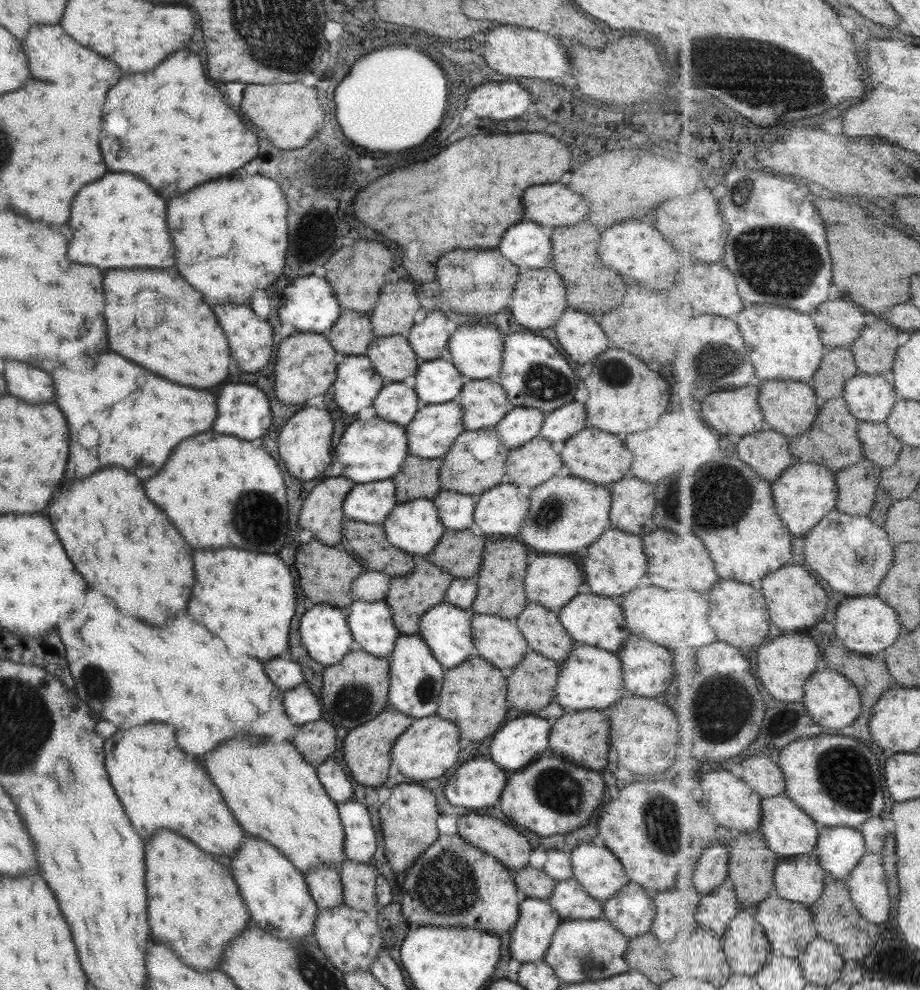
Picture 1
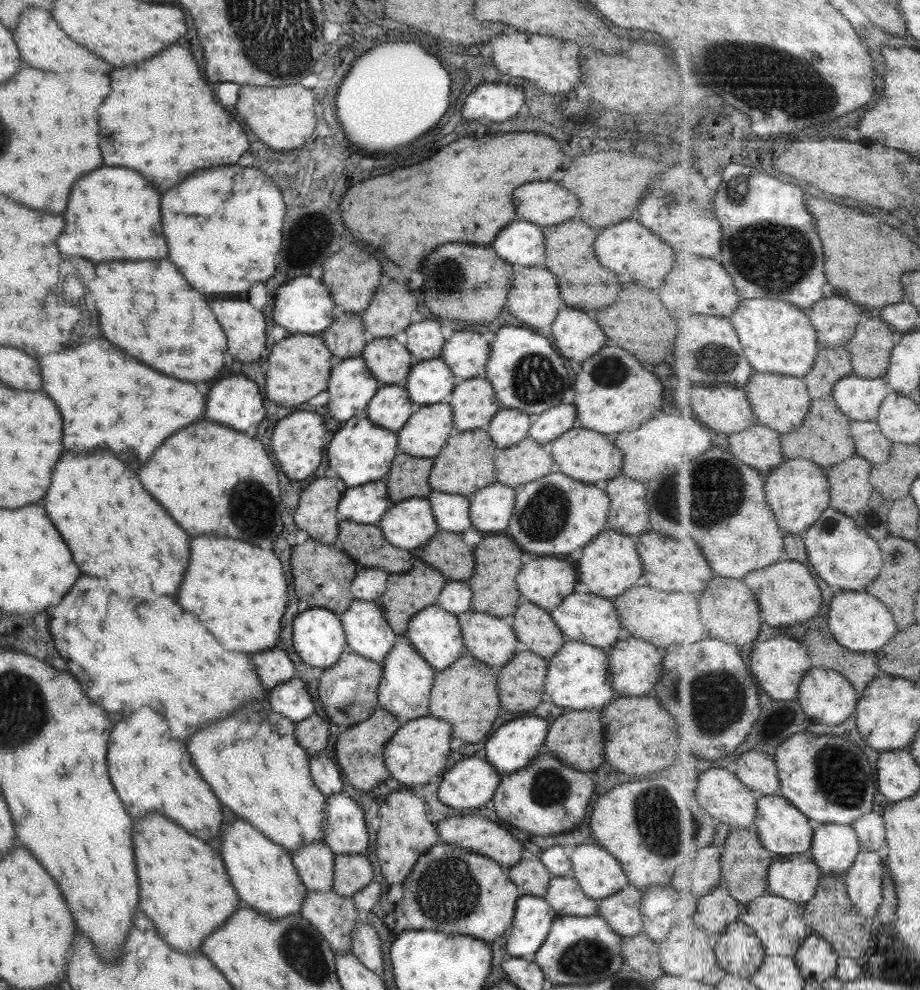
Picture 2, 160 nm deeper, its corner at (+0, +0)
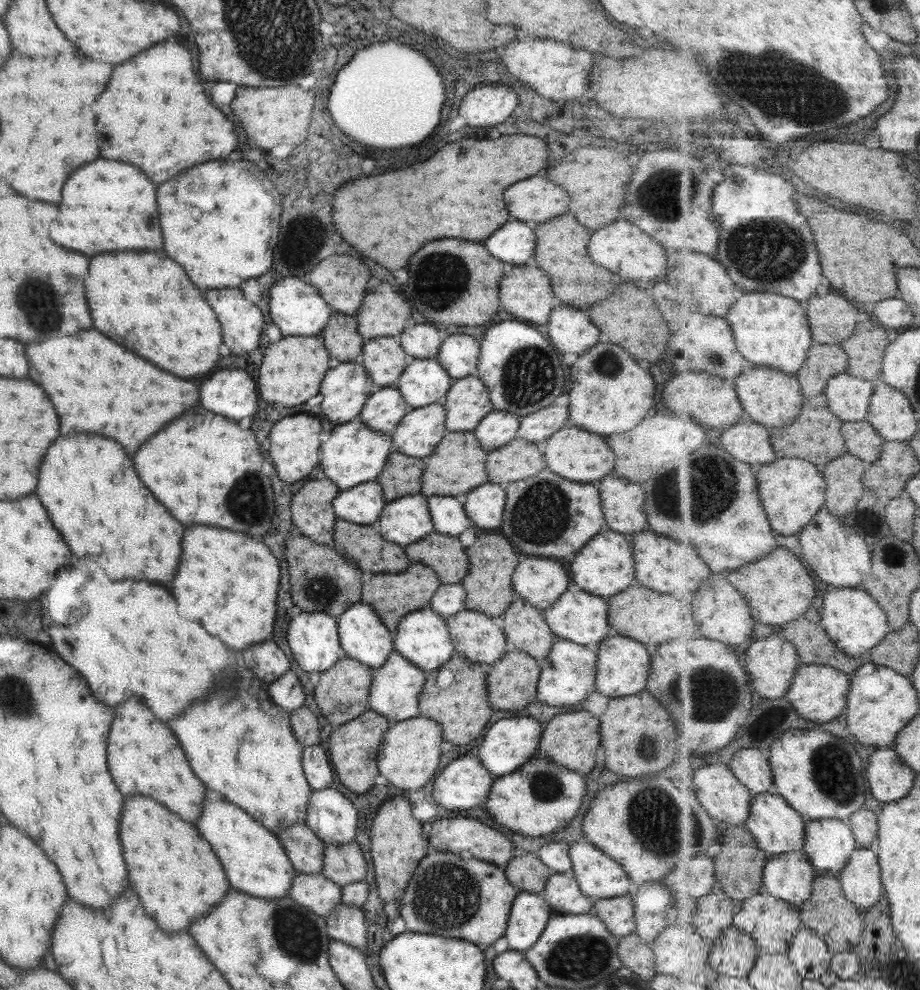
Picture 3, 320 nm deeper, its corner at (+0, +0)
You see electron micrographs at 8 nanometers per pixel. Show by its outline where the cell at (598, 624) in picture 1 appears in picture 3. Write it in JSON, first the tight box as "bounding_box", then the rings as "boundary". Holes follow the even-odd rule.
{"bounding_box":[545,592,608,647],"boundary":[[[563,592],[553,606],[545,610],[545,622],[551,632],[559,639],[563,639],[578,645],[594,647],[606,637],[608,625],[607,606],[601,598],[595,598],[585,592]]]}

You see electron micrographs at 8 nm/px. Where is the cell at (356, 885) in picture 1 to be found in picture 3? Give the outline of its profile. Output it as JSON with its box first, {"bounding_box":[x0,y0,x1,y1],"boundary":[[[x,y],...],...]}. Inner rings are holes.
{"bounding_box":[320,841,367,886],"boundary":[[[355,841],[324,844],[322,853],[320,872],[327,880],[339,886],[364,880],[367,865]]]}

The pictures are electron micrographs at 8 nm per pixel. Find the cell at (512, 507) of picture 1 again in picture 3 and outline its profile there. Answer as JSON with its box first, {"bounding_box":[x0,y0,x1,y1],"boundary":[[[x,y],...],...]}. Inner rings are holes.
{"bounding_box":[462,482,504,528],"boundary":[[[487,482],[466,493],[462,507],[473,526],[495,528],[501,520],[504,500],[504,486]]]}

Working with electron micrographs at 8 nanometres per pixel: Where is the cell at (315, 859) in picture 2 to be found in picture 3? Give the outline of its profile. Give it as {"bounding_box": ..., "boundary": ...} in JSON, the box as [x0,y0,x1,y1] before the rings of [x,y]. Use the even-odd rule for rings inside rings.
{"bounding_box":[275,821,324,873],"boundary":[[[303,821],[291,823],[275,836],[296,872],[321,873],[324,844]]]}

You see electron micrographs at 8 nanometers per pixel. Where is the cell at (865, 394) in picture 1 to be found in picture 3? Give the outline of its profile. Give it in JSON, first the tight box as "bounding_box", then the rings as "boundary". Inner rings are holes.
{"bounding_box":[824,373,875,423],"boundary":[[[847,373],[836,374],[826,386],[824,392],[828,400],[831,400],[829,407],[845,423],[867,421],[870,416],[870,400],[875,392],[874,381],[857,378]]]}

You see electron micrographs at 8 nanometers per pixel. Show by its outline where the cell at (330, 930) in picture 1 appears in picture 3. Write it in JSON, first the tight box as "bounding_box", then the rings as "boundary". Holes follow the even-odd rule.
{"bounding_box":[286,873,341,918],"boundary":[[[322,873],[293,875],[286,895],[312,914],[325,918],[340,902],[341,887]]]}

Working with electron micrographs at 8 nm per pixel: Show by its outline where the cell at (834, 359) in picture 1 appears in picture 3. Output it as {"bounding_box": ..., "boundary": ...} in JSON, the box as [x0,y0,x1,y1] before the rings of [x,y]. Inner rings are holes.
{"bounding_box":[796,341,850,398],"boundary":[[[813,341],[805,366],[796,372],[802,383],[805,398],[821,394],[828,382],[839,373],[847,373],[850,359],[841,344],[818,343]]]}

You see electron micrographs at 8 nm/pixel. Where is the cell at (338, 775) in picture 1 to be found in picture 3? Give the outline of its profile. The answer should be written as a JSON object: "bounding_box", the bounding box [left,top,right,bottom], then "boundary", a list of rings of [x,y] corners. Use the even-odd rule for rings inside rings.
{"bounding_box":[301,745,331,791],"boundary":[[[317,745],[302,747],[301,766],[307,785],[311,791],[325,790],[331,784],[331,766],[325,756],[326,751]]]}

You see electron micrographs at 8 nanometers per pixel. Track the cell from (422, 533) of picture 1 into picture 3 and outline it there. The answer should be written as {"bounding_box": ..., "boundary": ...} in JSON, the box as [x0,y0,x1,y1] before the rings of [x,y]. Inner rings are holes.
{"bounding_box":[375,492,433,547],"boundary":[[[419,492],[385,502],[375,525],[381,538],[404,547],[433,531],[426,499]]]}

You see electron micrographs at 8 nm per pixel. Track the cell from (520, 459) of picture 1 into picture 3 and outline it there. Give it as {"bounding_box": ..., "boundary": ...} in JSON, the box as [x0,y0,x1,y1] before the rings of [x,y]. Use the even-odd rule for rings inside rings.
{"bounding_box":[485,438,546,486],"boundary":[[[515,438],[513,442],[487,452],[485,472],[489,483],[506,486],[546,468],[534,443]]]}

